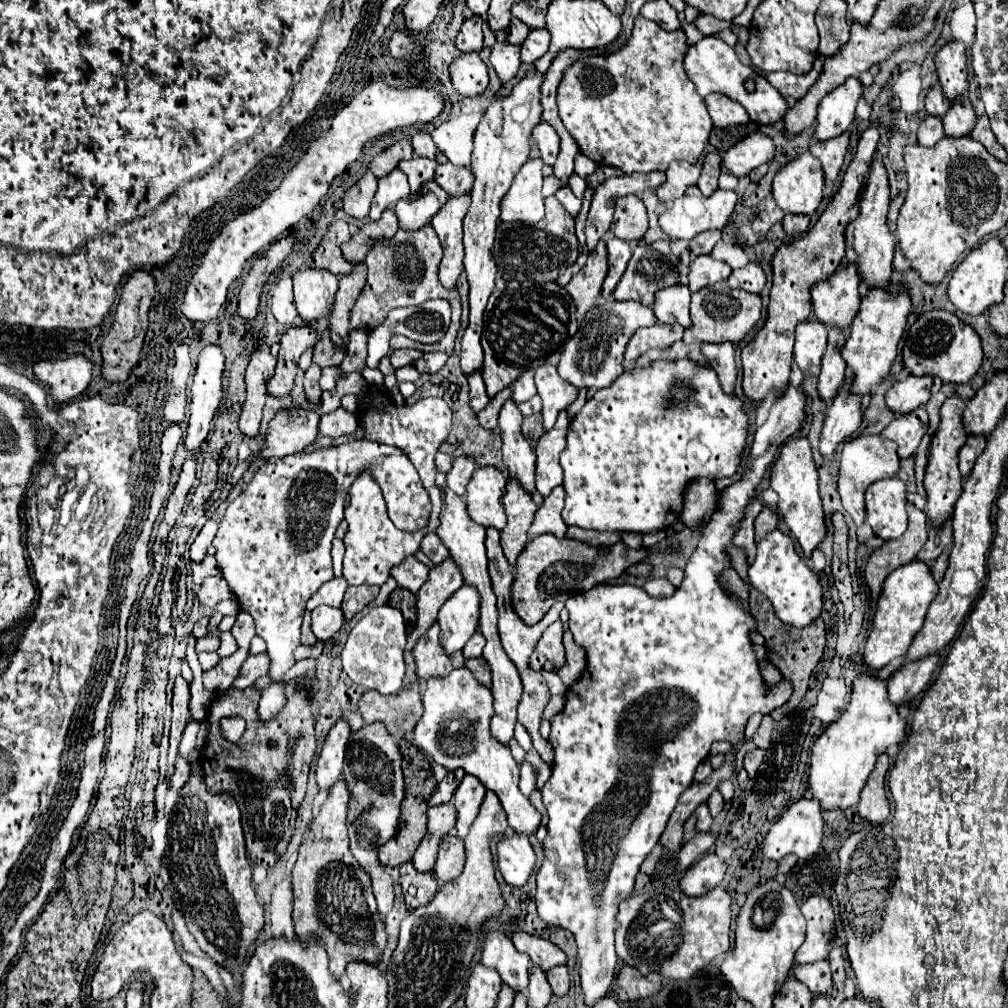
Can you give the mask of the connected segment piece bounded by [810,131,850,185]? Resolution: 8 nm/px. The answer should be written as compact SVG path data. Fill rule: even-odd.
M844 131L834 139L816 141L810 145L810 153L822 161L828 185L832 185L840 173L840 167L844 163L844 155L848 149L848 139L850 139L850 131Z

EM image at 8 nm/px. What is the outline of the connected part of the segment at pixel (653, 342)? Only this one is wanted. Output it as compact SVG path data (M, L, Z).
M656 323L654 327L646 327L646 329L638 329L630 343L626 345L626 355L624 359L626 361L636 361L638 355L646 353L648 349L654 349L654 347L668 347L672 345L674 341L680 341L682 339L682 333L684 329L674 323L674 325L660 325Z

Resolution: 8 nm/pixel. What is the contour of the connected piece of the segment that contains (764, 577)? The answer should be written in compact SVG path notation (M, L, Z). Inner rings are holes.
M774 529L766 533L764 539L760 539L756 561L748 567L748 583L760 593L764 593L772 601L776 615L792 627L806 627L822 613L820 577L810 571L808 563L800 557L794 539L780 529Z

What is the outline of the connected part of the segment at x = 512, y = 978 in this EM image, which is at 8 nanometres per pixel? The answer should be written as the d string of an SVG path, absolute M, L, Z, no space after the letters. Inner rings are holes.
M488 931L482 949L482 963L486 967L494 967L502 981L510 987L524 991L528 985L528 969L530 957L526 953L516 951L512 939L504 931Z

